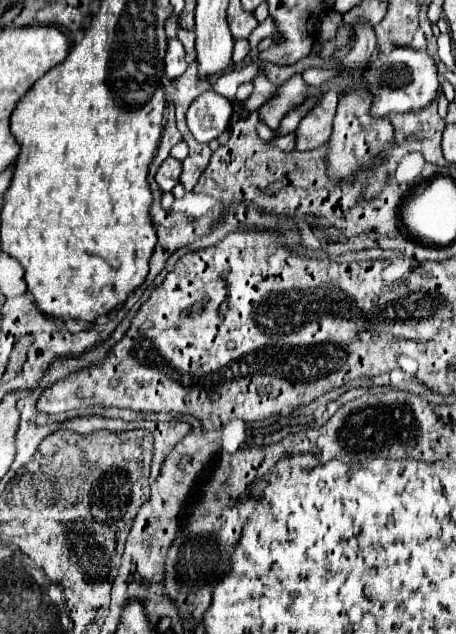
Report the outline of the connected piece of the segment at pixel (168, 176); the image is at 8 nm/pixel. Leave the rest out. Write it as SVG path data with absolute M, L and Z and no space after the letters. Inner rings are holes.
M174 158L164 160L156 172L156 184L160 186L160 190L170 192L180 182L180 172L182 172L182 164L178 160Z

